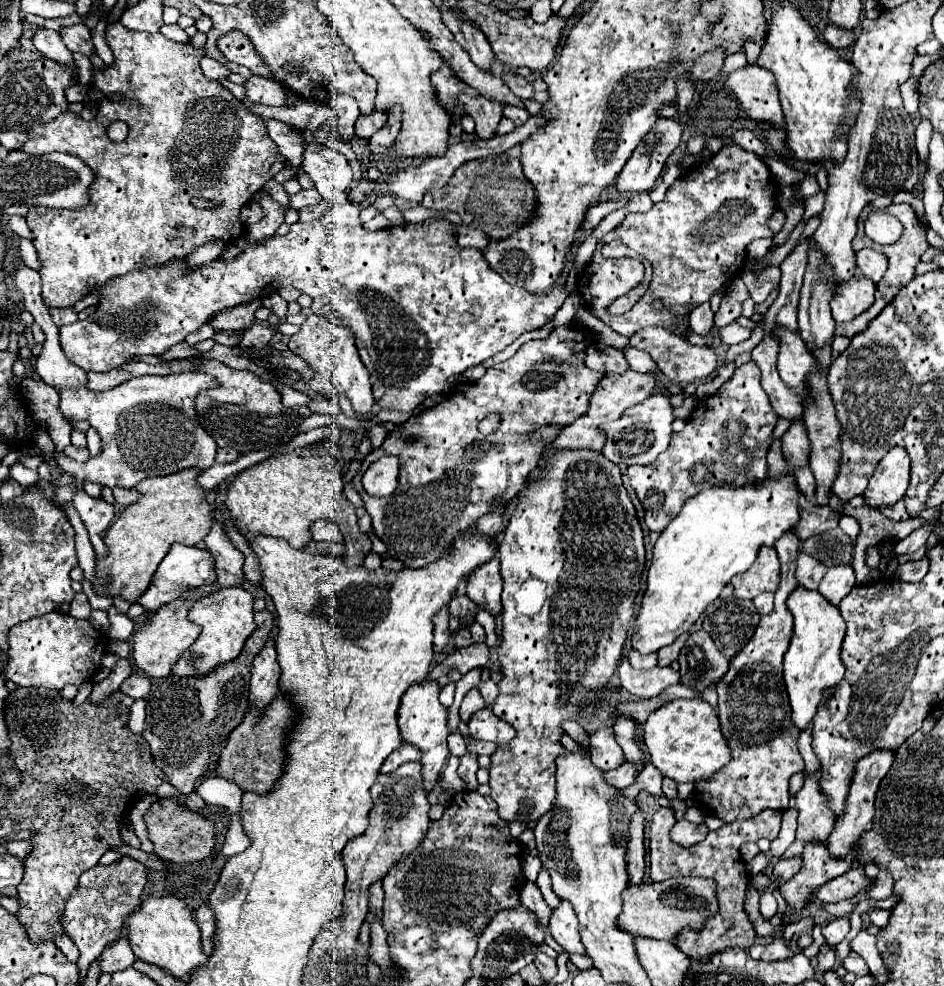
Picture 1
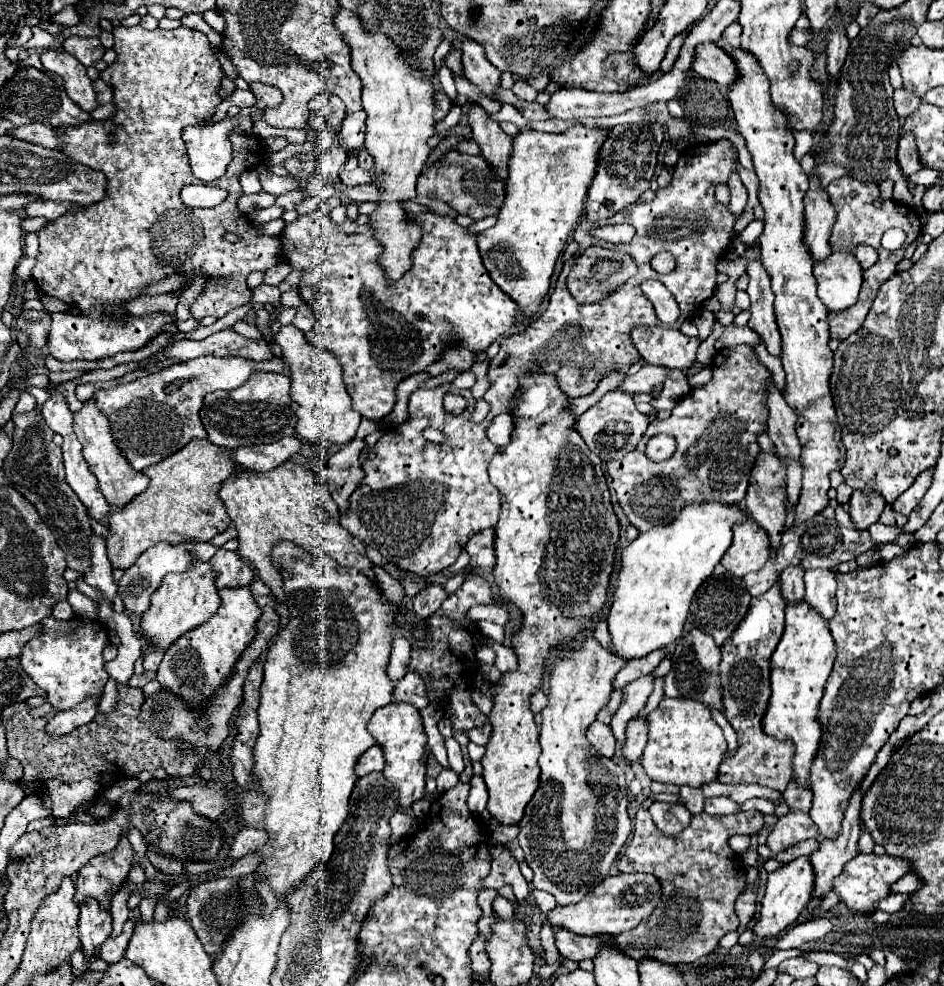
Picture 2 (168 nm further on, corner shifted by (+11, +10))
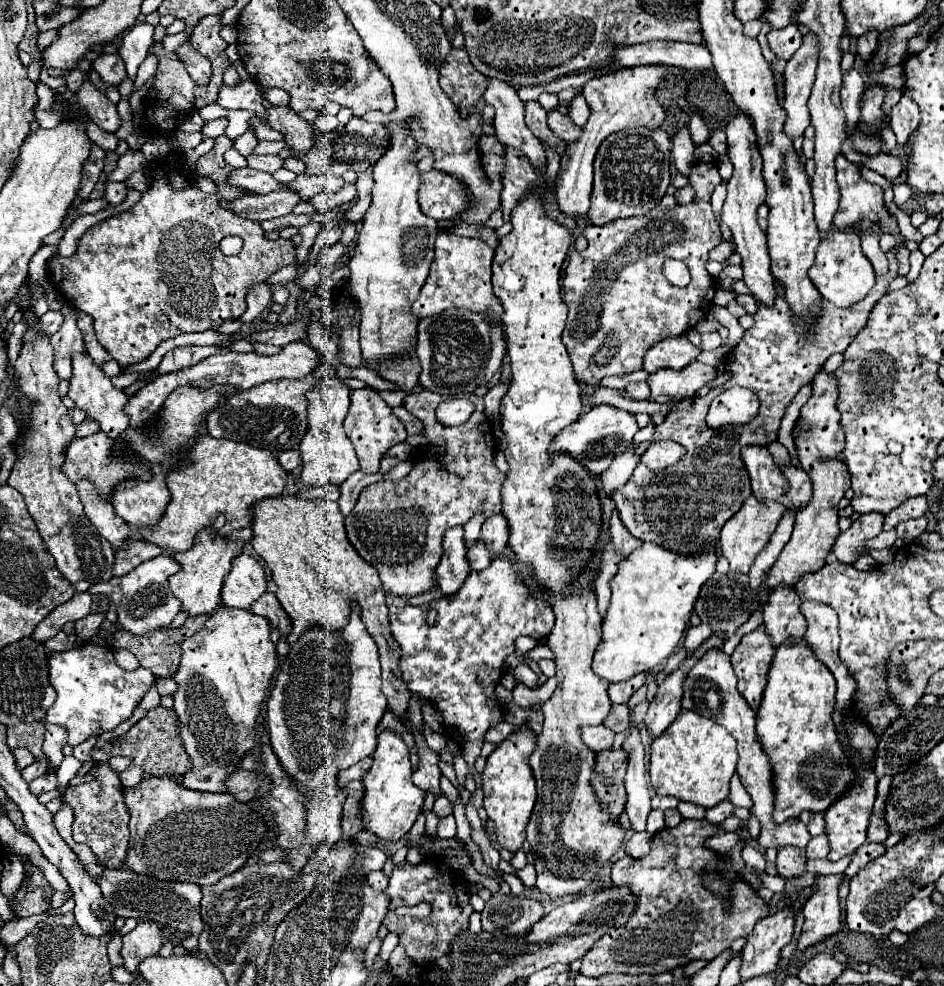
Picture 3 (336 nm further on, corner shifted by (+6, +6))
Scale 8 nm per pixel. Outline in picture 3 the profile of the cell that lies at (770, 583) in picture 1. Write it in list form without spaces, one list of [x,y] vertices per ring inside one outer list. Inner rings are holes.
[[[750,496],[742,504],[742,508],[724,524],[724,528],[720,532],[720,550],[728,558],[732,572],[742,572],[742,574],[750,572],[754,558],[766,546],[766,542],[770,542],[770,536],[776,530],[778,520],[782,518],[782,512],[784,512],[782,504],[778,504],[778,502],[758,502],[756,498]]]

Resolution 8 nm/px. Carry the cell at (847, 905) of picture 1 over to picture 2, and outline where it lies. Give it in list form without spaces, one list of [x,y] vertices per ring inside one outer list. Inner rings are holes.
[[[891,894],[889,898],[885,898],[885,902],[881,902],[881,906],[879,906],[879,910],[885,910],[885,912],[899,912],[903,906],[905,906],[905,902],[909,900],[909,894]]]

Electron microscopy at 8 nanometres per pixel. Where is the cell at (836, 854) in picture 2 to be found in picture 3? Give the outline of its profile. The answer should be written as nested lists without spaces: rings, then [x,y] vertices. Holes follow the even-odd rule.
[[[818,874],[812,884],[812,892],[802,908],[804,928],[798,940],[798,948],[792,954],[792,960],[802,954],[814,942],[820,942],[840,930],[840,906],[838,906],[838,888],[844,882],[844,874]]]

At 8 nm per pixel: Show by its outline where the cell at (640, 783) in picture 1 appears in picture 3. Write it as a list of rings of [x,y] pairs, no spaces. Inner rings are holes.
[[[701,623],[696,627],[690,628],[683,639],[683,646],[687,653],[686,657],[689,657],[710,635],[712,630],[708,624]]]

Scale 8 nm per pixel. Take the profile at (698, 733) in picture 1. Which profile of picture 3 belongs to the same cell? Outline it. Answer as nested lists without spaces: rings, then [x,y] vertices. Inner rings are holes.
[[[682,710],[662,736],[652,742],[650,778],[656,794],[660,796],[676,796],[680,800],[712,808],[728,798],[728,786],[736,770],[736,762],[736,742],[726,730],[722,730],[722,726],[694,714],[692,710]]]

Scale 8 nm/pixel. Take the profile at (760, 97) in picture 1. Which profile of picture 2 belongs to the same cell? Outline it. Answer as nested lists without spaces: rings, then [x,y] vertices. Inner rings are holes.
[[[705,42],[695,48],[691,70],[707,80],[715,80],[721,86],[731,86],[737,80],[735,62],[717,44]]]

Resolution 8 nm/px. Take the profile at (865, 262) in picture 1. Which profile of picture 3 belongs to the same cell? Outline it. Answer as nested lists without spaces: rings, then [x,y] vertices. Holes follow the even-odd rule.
[[[870,234],[870,236],[862,238],[862,252],[870,260],[876,276],[882,276],[882,274],[888,272],[888,258],[882,252],[882,248],[878,246],[878,236],[876,234]]]

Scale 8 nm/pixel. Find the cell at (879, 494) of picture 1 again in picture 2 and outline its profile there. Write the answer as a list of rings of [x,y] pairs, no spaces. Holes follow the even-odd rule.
[[[857,494],[851,496],[849,516],[857,530],[867,530],[871,524],[879,522],[879,516],[885,508],[885,500],[877,498],[877,494]]]

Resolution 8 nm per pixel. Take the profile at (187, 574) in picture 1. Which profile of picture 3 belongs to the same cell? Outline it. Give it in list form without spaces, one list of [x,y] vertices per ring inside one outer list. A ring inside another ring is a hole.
[[[156,556],[148,562],[142,562],[140,566],[136,566],[132,572],[128,572],[126,576],[120,578],[112,578],[108,582],[102,584],[92,584],[88,588],[90,594],[106,594],[118,612],[118,622],[122,628],[130,630],[132,634],[144,634],[148,630],[156,630],[156,628],[164,628],[172,622],[172,618],[180,612],[180,602],[172,596],[170,588],[168,588],[168,576],[176,574],[182,566],[178,562],[174,562],[172,556]]]

